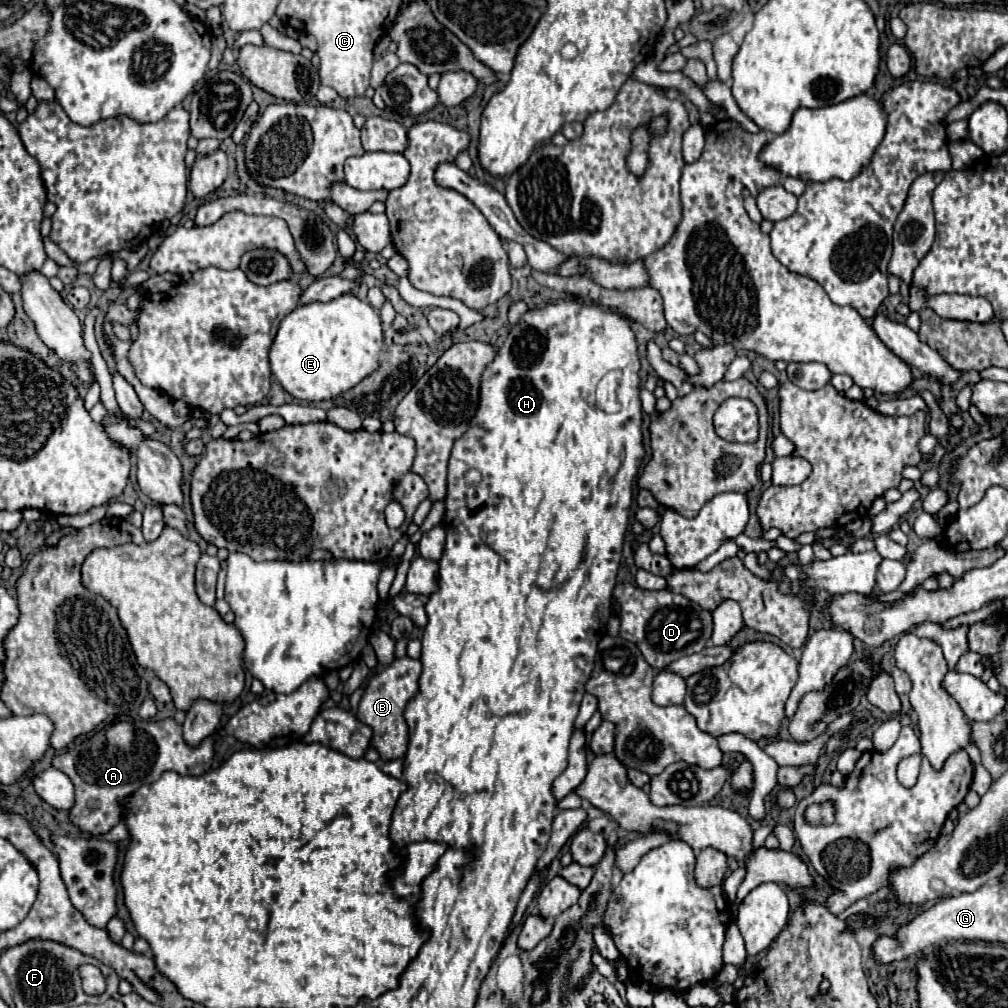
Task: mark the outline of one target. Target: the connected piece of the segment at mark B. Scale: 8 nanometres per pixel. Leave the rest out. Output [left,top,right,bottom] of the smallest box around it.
[357,657,421,761]

